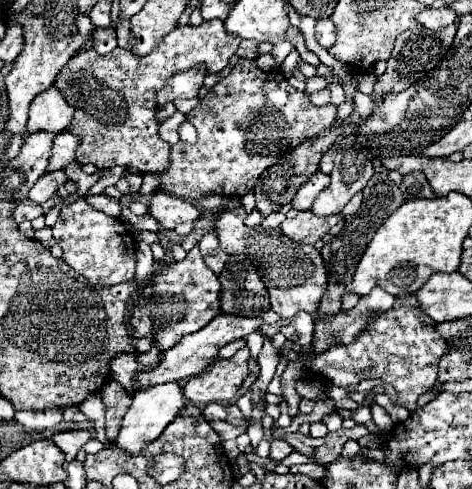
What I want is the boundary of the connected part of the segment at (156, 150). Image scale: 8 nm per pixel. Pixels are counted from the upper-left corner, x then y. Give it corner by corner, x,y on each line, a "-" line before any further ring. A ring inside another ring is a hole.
213,19
213,21
205,21
199,27
187,25
187,27
173,29
145,57
137,57
129,49
121,49
121,47
113,49
109,55
99,55
95,49
79,51
77,55
73,55
69,59
69,63
65,63
63,69
57,73
53,85
57,89
61,89
61,93
67,97
69,105
75,109
75,117
67,131
81,137
81,145
77,147
77,153
75,153
77,163
81,163
81,165
93,163
97,169
109,169
109,167
117,167
117,165
121,165
125,169
135,167
143,175
165,171
165,167
169,165
171,145
165,143
157,133
157,119
155,119
157,91
165,87
165,81
171,75
185,71
189,67
195,67
197,63
205,63
209,73
219,73
229,63
229,59
237,53
239,43
241,43
241,37
233,37
233,33
227,33
221,19

